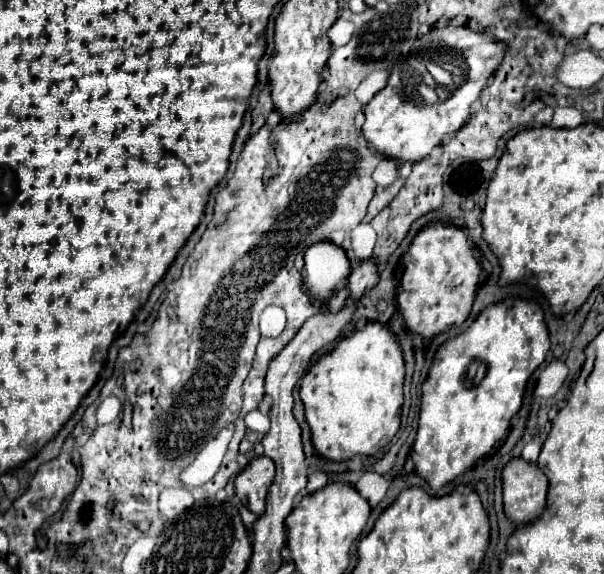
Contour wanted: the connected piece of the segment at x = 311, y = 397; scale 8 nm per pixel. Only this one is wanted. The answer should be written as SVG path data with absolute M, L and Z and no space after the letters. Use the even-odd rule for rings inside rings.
M366 322L364 328L322 356L300 386L306 422L318 454L340 462L356 454L374 456L388 446L400 428L404 376L406 364L400 340L380 322Z

